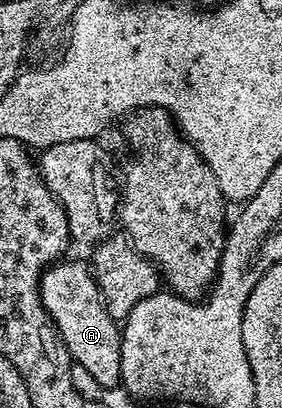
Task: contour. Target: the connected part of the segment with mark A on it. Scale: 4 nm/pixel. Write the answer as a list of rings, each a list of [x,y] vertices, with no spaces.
[[[61,260],[48,267],[40,278],[40,299],[56,326],[56,332],[66,344],[73,362],[94,375],[94,380],[112,392],[120,386],[122,372],[121,327],[104,307],[100,285],[92,275],[91,265],[84,262]]]

